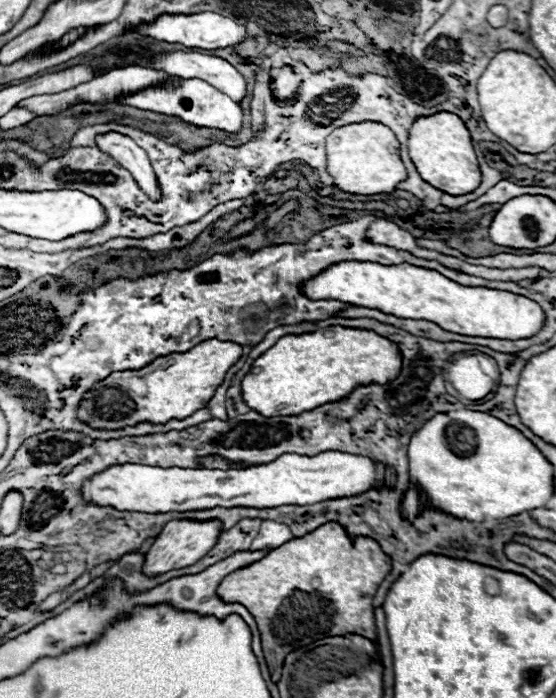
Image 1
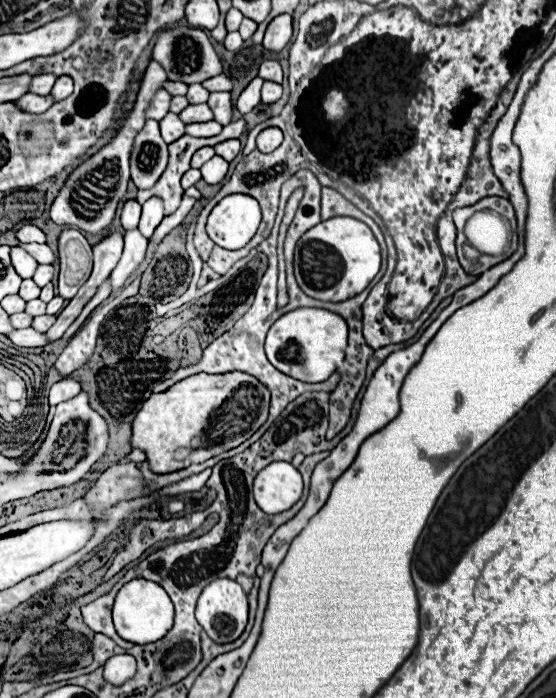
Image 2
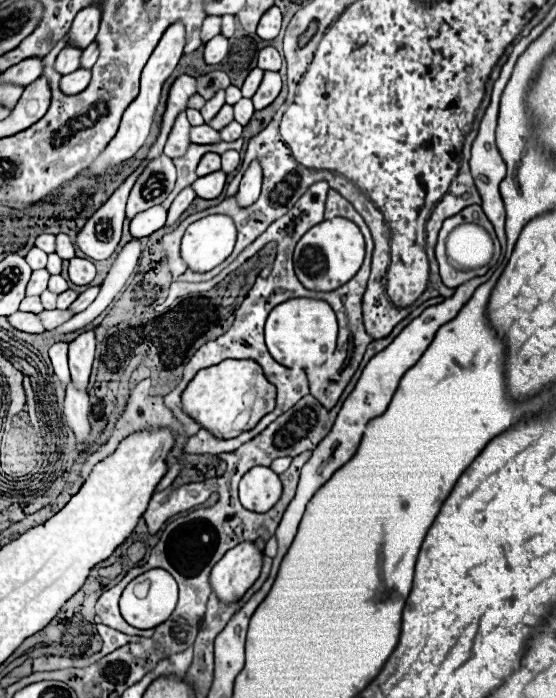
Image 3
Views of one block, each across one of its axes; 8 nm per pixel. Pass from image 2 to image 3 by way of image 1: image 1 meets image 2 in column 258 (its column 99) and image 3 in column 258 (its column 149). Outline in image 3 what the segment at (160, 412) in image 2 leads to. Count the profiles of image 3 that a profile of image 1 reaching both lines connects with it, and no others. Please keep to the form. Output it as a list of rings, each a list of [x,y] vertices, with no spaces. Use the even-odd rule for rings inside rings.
[[[224,360],[216,366],[200,370],[188,388],[182,392],[182,410],[196,420],[204,430],[208,430],[216,438],[234,438],[240,436],[242,432],[252,430],[262,416],[274,410],[274,400],[276,400],[276,386],[270,384],[262,372],[262,368],[252,362],[252,360]]]

